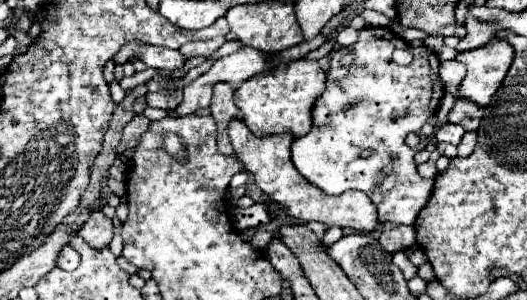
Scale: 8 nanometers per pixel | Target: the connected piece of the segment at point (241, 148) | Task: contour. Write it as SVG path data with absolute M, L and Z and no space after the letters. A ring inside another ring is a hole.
M232 120L230 124L230 140L236 150L236 158L244 164L244 168L254 176L254 182L258 188L274 202L278 202L290 216L300 218L304 222L316 220L326 226L340 226L340 228L352 228L358 232L374 232L378 226L378 212L374 208L374 202L364 192L344 192L338 196L328 196L320 188L314 188L308 180L302 180L298 176L298 170L292 164L290 158L290 144L294 136L290 134L276 134L276 136L254 136L242 120Z

